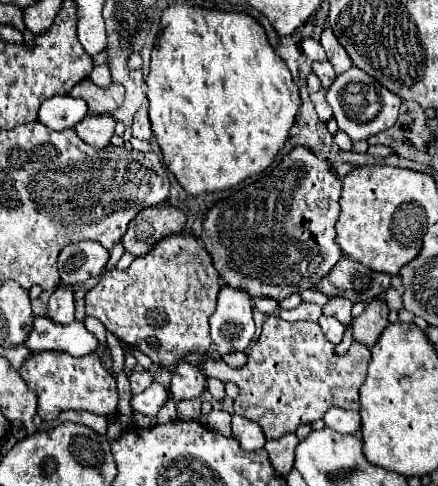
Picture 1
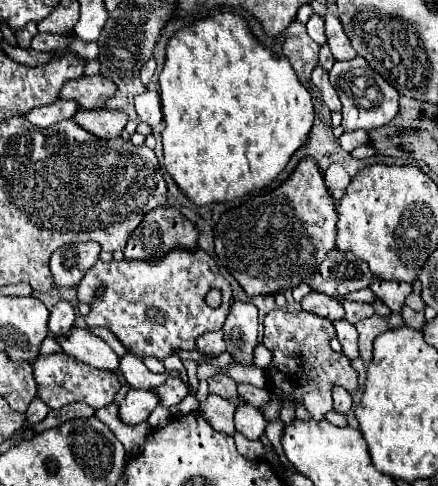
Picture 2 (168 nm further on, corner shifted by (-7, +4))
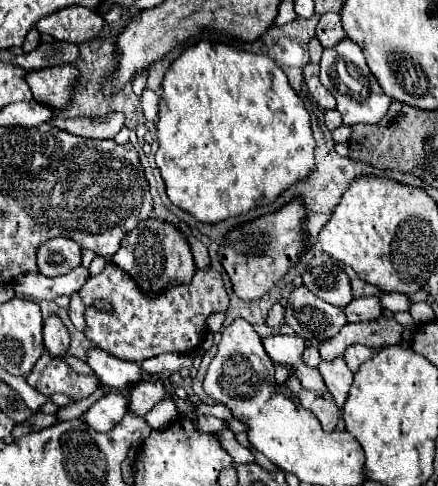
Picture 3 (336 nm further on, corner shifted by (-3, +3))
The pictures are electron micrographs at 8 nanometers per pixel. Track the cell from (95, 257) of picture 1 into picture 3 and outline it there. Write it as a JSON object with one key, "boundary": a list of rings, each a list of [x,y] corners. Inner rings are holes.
{"boundary":[[[56,237],[38,249],[38,267],[46,277],[66,275],[82,265],[82,249],[76,241]]]}

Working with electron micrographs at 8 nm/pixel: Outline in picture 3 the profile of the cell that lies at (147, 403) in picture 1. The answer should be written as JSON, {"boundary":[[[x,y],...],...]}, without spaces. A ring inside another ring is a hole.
{"boundary":[[[108,393],[84,413],[84,421],[96,431],[106,433],[114,429],[126,413],[128,413],[128,399],[120,393]]]}

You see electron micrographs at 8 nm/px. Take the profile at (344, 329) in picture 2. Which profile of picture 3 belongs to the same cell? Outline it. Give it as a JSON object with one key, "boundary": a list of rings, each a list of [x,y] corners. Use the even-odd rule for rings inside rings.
{"boundary":[[[350,345],[350,347],[344,351],[344,361],[346,361],[346,365],[352,369],[352,373],[358,371],[358,367],[360,367],[364,361],[368,361],[370,357],[372,357],[372,349],[368,349],[368,347],[364,347],[364,345]]]}

